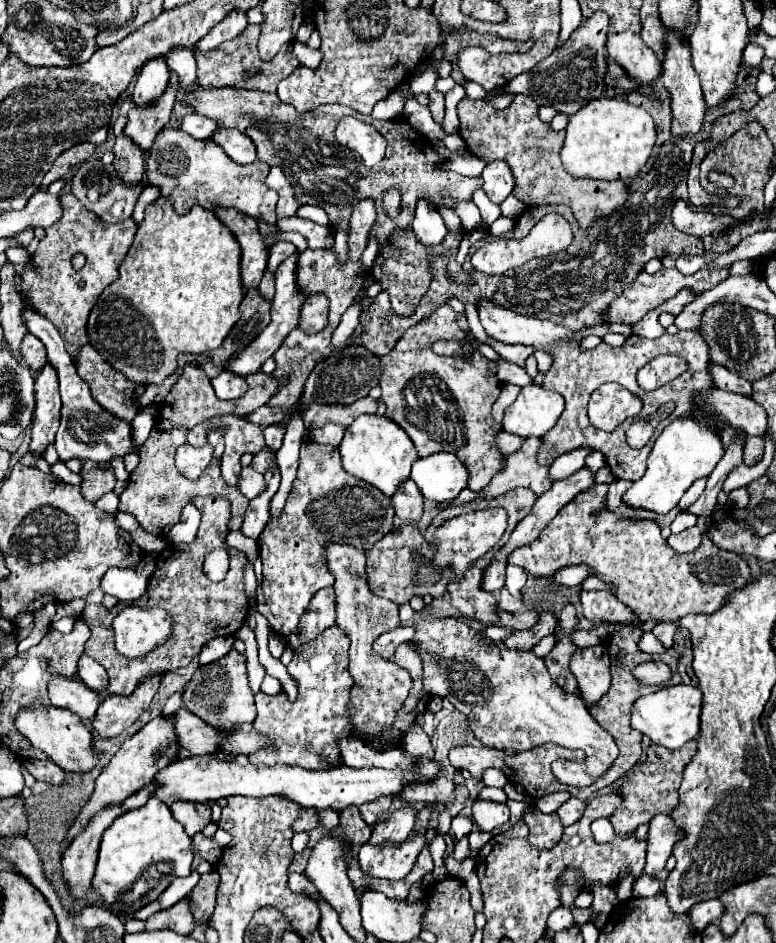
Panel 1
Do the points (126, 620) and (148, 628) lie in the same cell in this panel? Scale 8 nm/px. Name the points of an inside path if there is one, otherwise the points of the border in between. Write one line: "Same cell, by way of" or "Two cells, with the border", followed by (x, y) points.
Same cell, by way of (149, 634)

